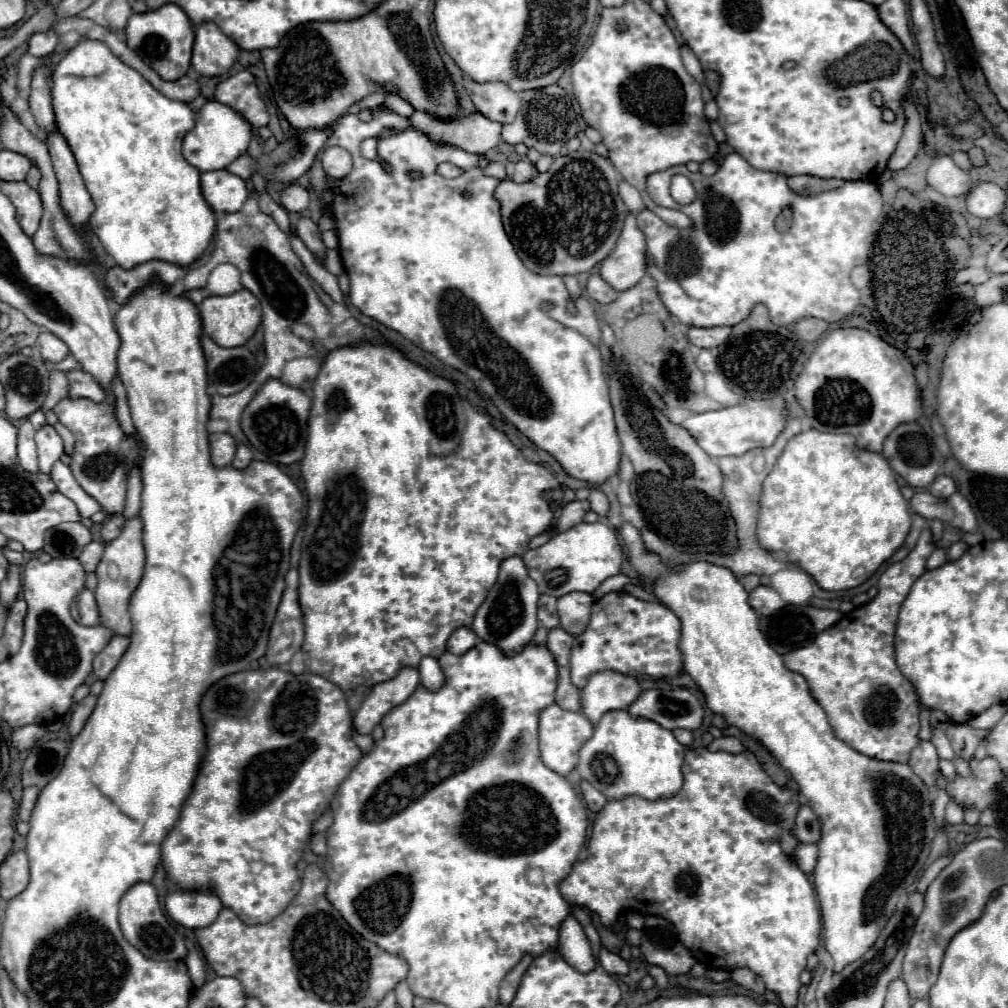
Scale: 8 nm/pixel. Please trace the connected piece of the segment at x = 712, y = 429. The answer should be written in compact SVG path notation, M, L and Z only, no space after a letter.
M747 399L745 405L691 415L689 419L685 419L681 423L681 427L685 427L693 435L697 445L707 455L725 457L725 455L743 455L749 449L773 445L773 441L777 439L777 435L785 427L785 417L787 417L787 413L785 413L785 401L783 399L777 399L777 407L773 407L769 401Z

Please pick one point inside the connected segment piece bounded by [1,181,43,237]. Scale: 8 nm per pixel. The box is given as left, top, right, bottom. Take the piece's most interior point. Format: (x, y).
(27, 202)

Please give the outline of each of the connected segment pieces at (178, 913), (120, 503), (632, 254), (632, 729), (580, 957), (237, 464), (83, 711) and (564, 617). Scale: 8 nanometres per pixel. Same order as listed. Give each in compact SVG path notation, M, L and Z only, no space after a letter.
M173 889L165 899L165 909L175 923L187 929L201 929L217 919L223 905L213 893Z
M61 399L55 409L59 421L75 435L75 451L71 455L71 471L77 483L103 505L105 513L123 513L127 477L133 465L143 461L143 445L137 435L125 435L111 403L93 403L91 399Z
M627 213L617 247L601 263L599 275L615 291L627 291L645 275L645 237L635 225L635 215Z
M625 709L607 711L595 725L593 737L581 747L577 771L607 799L623 799L639 795L645 799L661 799L675 795L683 785L681 763L685 747L655 721L635 719Z
M571 913L565 917L565 923L561 923L559 953L577 971L581 971L581 973L593 971L593 955L591 955L589 941L587 941L583 929L577 927L575 917Z
M239 445L237 447L237 453L235 453L235 459L233 459L233 467L235 469L245 469L249 463L251 463L251 459L253 459L253 453L251 453L251 449L247 447L247 445Z
M87 695L81 703L75 705L73 717L71 717L71 723L69 723L69 733L71 733L71 737L75 737L75 735L83 729L85 721L87 721L89 715L93 713L95 703L97 703L97 697L95 697L95 695Z
M569 593L557 601L557 613L561 621L561 629L569 635L581 635L589 623L591 615L591 595L585 593Z

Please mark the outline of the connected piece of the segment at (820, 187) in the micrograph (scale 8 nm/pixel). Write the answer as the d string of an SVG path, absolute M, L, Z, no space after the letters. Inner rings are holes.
M813 175L789 177L789 187L793 191L809 193L809 195L817 195L817 193L823 193L823 191L829 191L829 189L837 189L843 183L845 183L843 179L821 179L821 177L813 177Z

